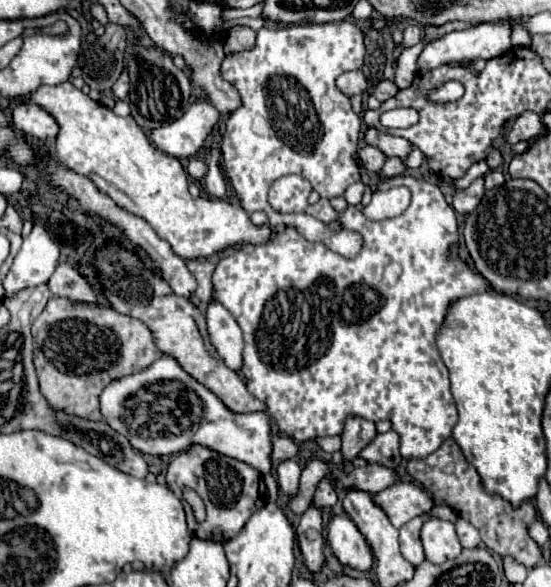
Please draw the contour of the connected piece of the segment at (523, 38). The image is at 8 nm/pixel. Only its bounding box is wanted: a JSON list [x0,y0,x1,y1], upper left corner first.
[498,18,532,48]

